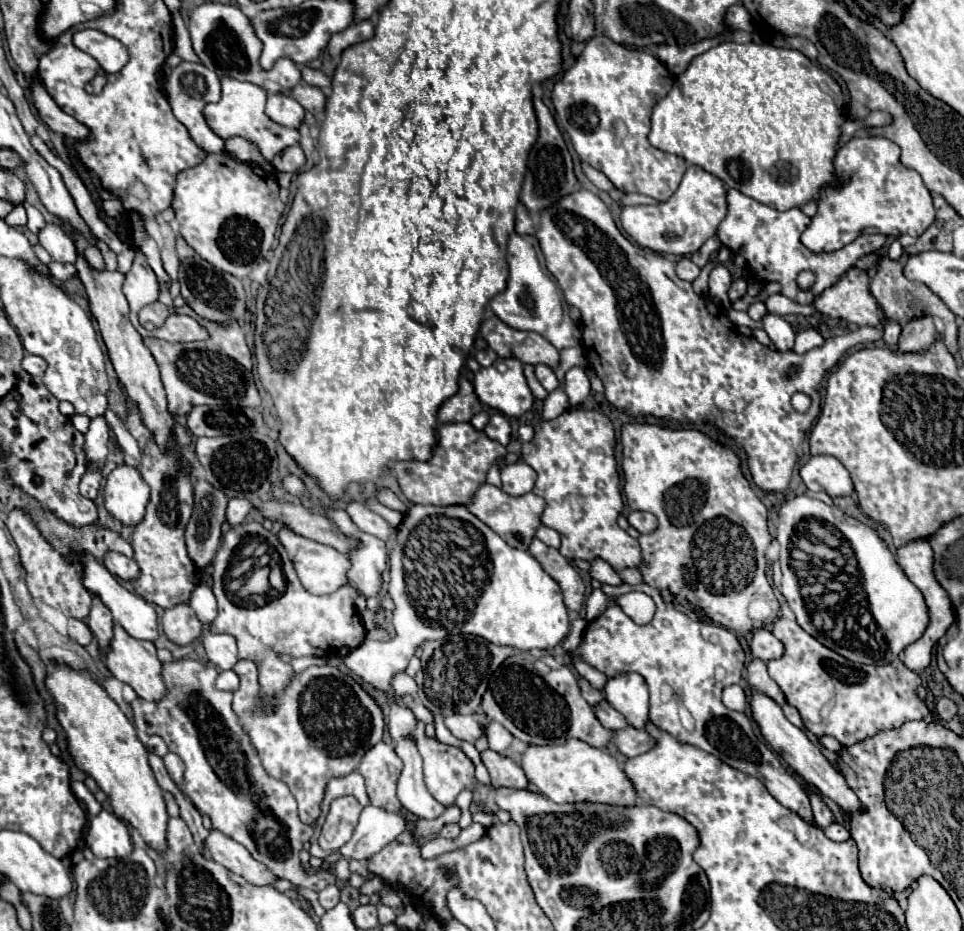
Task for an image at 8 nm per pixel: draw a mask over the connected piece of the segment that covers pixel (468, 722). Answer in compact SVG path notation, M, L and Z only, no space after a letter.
M471 713L471 715L451 715L445 719L445 727L463 741L475 743L481 735L485 735L487 717L483 713Z

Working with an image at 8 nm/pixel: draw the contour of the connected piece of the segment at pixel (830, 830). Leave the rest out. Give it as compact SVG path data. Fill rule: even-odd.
M831 823L829 827L823 829L823 833L831 839L831 841L847 841L851 835L849 835L849 829L841 823Z

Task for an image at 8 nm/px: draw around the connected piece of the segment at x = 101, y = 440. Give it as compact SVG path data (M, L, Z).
M95 417L91 419L89 431L85 435L85 453L87 453L87 461L91 463L91 467L101 467L105 465L105 457L109 453L109 425L105 421L105 417Z

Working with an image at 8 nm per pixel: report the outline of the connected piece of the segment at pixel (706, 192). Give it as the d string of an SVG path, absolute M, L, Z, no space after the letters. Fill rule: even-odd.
M689 165L679 189L671 199L659 205L639 205L623 207L621 225L627 235L641 247L651 249L661 255L691 255L715 235L719 223L727 215L727 187L707 171L697 165Z

